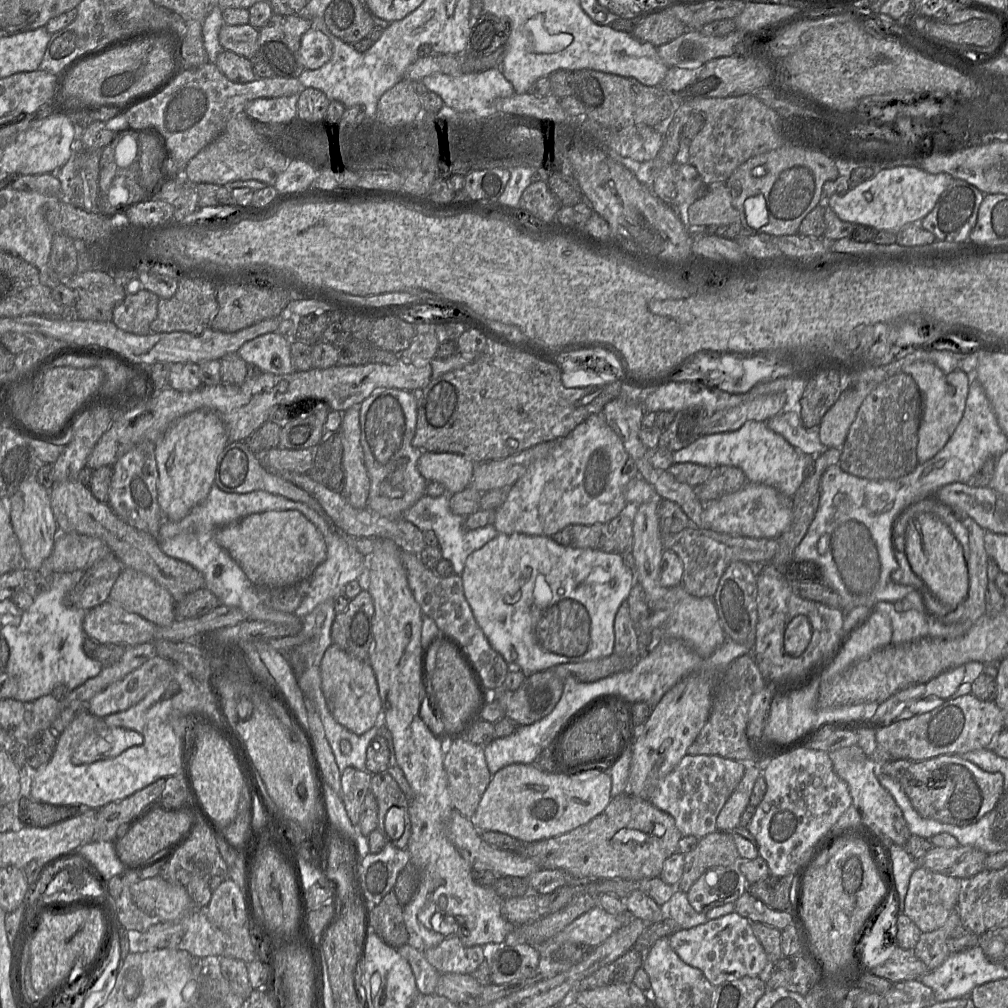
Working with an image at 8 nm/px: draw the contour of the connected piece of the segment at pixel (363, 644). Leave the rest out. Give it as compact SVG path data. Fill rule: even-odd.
M362 590L349 601L346 610L335 615L331 628L333 644L349 655L368 661L373 642L374 604L368 590Z

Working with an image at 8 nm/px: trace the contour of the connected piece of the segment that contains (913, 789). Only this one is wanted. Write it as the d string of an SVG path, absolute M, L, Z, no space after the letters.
M942 754L927 760L876 761L878 772L898 781L912 806L923 817L955 826L976 823L995 805L1003 791L1000 772L987 772L959 755Z

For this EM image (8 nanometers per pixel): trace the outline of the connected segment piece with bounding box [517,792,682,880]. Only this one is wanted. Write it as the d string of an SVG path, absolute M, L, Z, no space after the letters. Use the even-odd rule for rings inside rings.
M624 792L611 798L607 807L588 823L555 837L522 844L517 852L534 860L540 868L561 869L575 879L648 880L659 877L664 861L677 852L681 837L671 815L646 799Z

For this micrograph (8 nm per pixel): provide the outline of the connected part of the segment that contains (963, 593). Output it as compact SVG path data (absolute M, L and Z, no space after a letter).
M922 513L910 520L906 528L904 553L912 570L941 604L955 608L965 600L969 589L969 577L963 548L949 527L939 518Z

